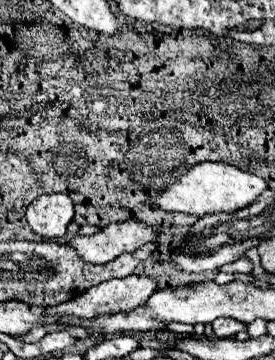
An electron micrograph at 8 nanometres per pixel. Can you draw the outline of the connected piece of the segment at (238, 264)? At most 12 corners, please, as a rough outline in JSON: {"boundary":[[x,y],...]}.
{"boundary":[[249,258],[239,260],[219,268],[231,274],[253,274],[253,264]]}

